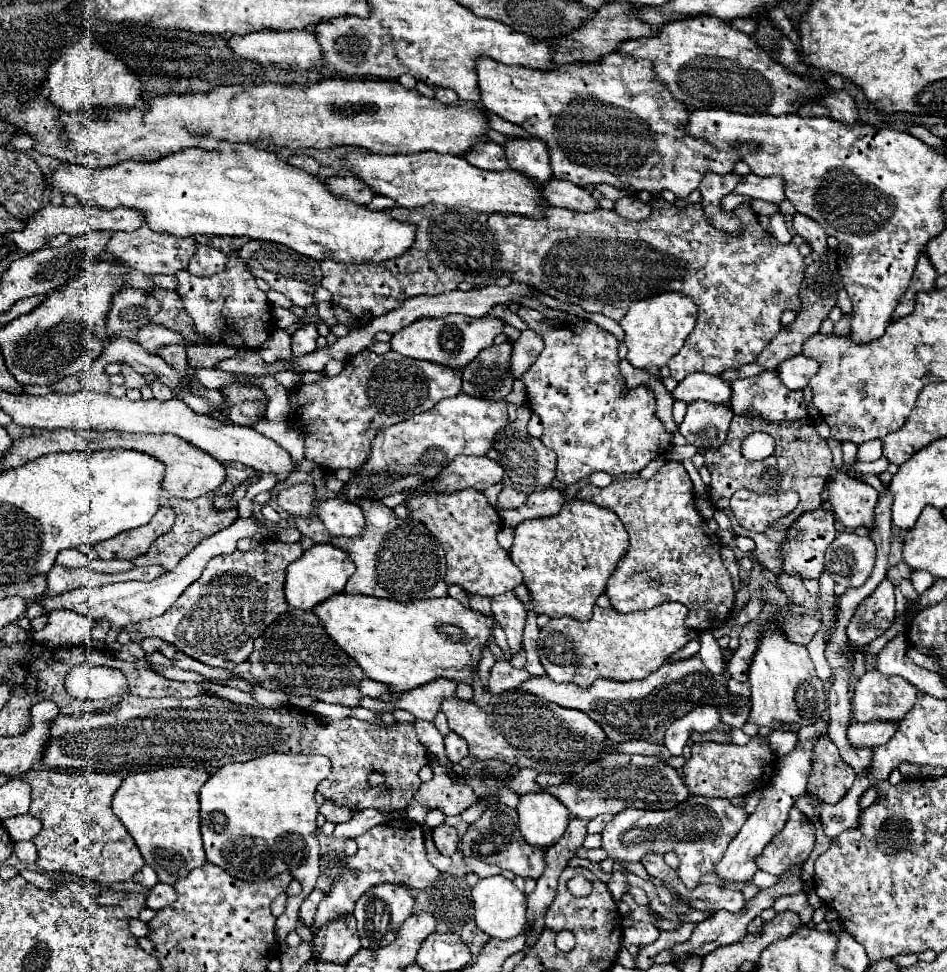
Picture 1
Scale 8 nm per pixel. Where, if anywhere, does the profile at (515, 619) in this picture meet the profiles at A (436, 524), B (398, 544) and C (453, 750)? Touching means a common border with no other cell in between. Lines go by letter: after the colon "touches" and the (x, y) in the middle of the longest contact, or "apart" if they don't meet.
A: touches (501, 594)
B: apart
C: apart

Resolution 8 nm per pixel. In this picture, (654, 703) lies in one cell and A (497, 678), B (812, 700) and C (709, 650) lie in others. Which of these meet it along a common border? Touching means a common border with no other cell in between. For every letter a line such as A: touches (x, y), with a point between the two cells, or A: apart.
A: touches (525, 681)
B: touches (750, 710)
C: touches (707, 667)

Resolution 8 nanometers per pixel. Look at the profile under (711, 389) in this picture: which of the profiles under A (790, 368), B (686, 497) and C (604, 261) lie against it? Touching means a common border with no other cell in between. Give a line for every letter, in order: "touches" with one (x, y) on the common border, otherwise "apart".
A: apart
B: apart
C: touches (700, 372)

